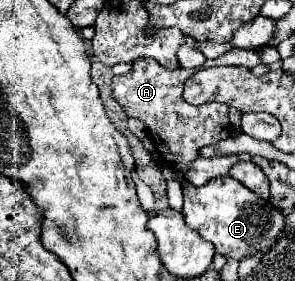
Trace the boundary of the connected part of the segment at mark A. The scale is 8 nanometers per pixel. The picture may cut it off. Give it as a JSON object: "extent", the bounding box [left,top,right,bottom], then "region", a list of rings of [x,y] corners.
{"extent":[112,48,260,174],"region":[[[234,48],[216,60],[206,60],[201,67],[194,69],[176,68],[168,70],[158,64],[154,58],[138,58],[132,64],[132,70],[124,76],[112,78],[112,90],[116,102],[124,108],[128,116],[142,120],[148,126],[150,138],[156,144],[156,152],[168,164],[172,164],[178,172],[186,174],[194,158],[198,158],[198,150],[202,146],[214,144],[222,138],[230,136],[230,122],[228,122],[228,106],[226,104],[202,104],[192,106],[182,98],[184,80],[190,78],[198,70],[212,66],[245,66],[252,69],[260,64],[260,56],[256,50],[242,50]]]}

